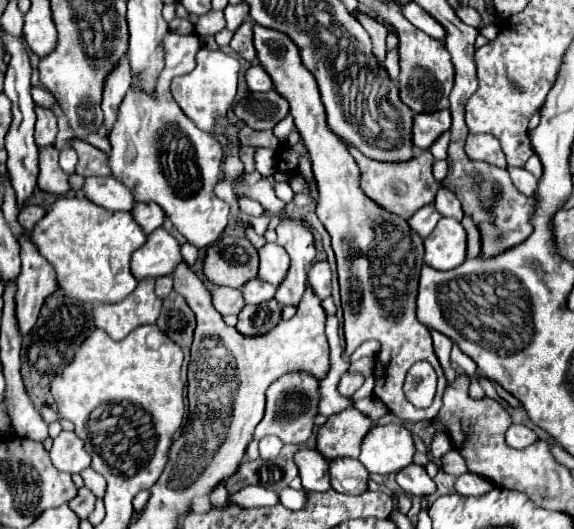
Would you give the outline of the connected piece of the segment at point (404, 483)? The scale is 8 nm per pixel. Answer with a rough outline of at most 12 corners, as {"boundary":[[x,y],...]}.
{"boundary":[[410,464],[396,474],[398,486],[416,496],[436,492],[424,466]]}

